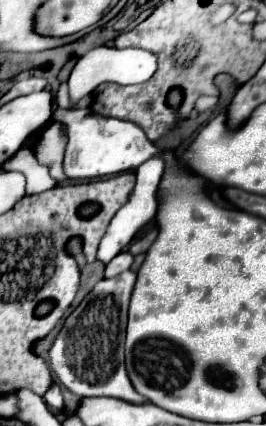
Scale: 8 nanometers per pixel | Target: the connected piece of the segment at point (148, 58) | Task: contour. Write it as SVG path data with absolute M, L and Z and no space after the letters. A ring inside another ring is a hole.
M94 47L74 65L68 87L70 87L70 103L72 107L86 95L90 95L100 83L118 83L118 85L140 85L146 83L156 73L156 55L146 49L116 49L116 47Z

